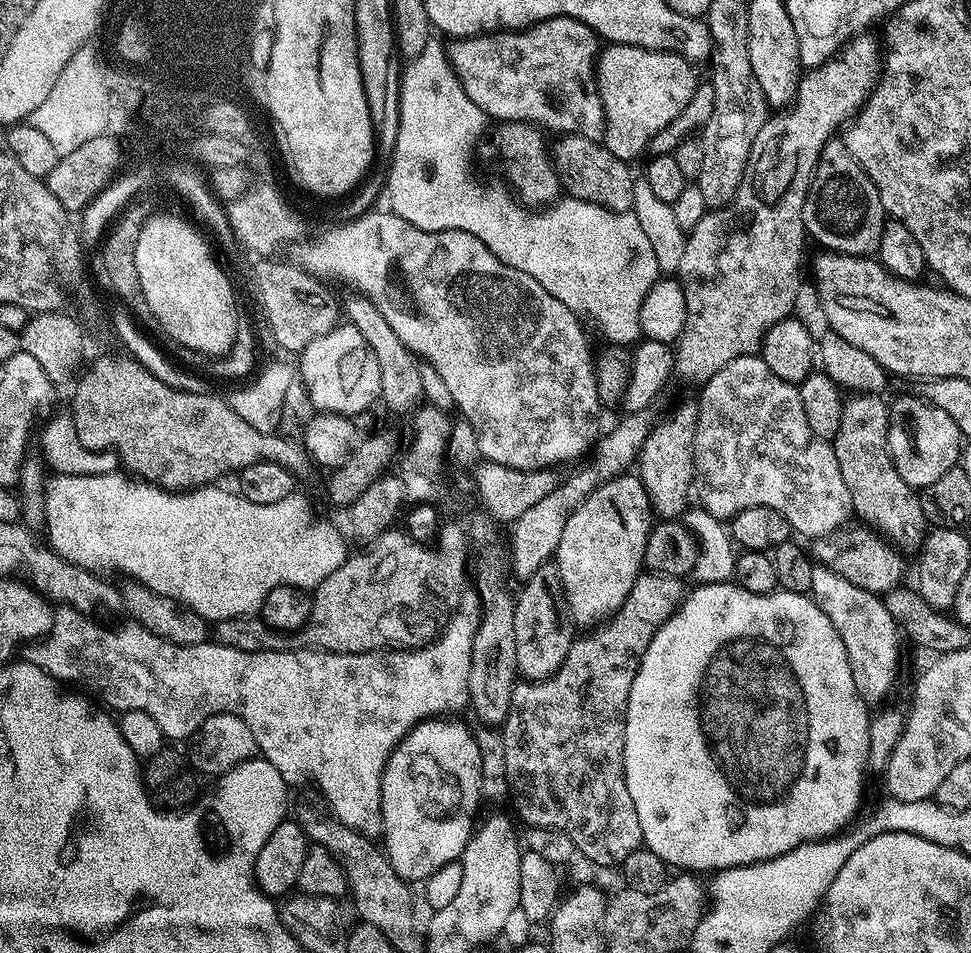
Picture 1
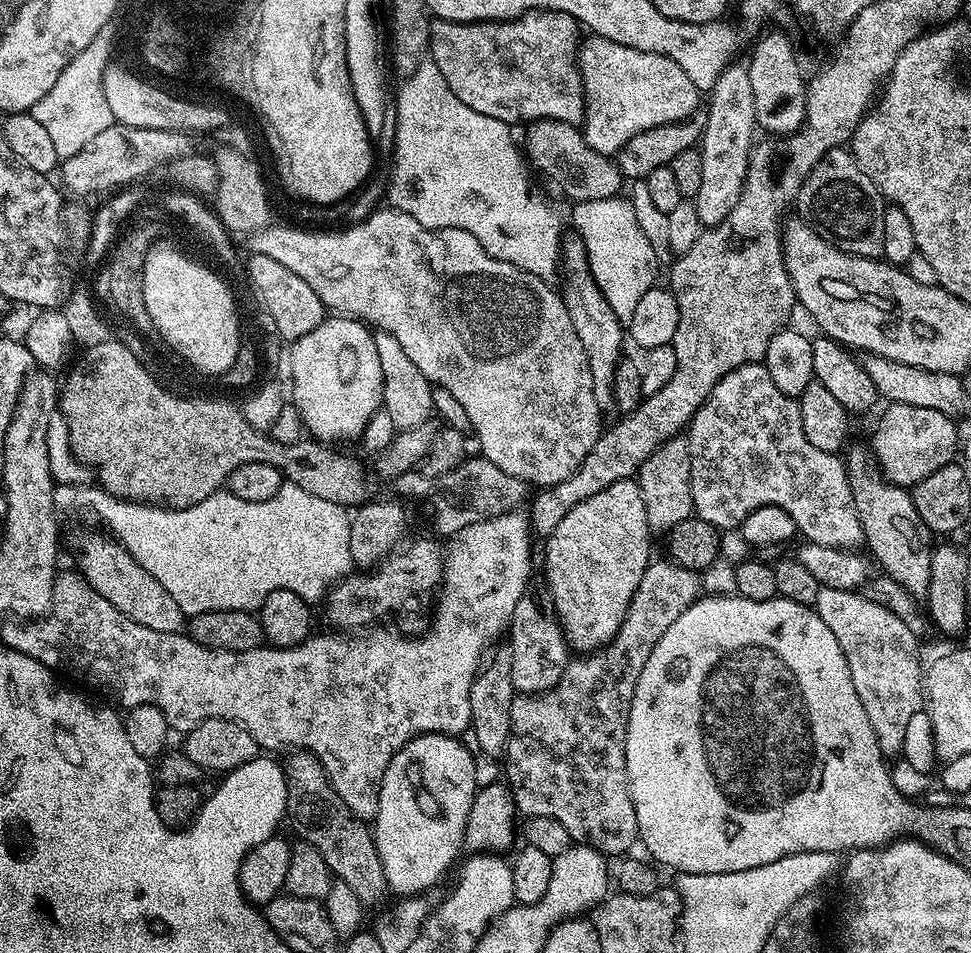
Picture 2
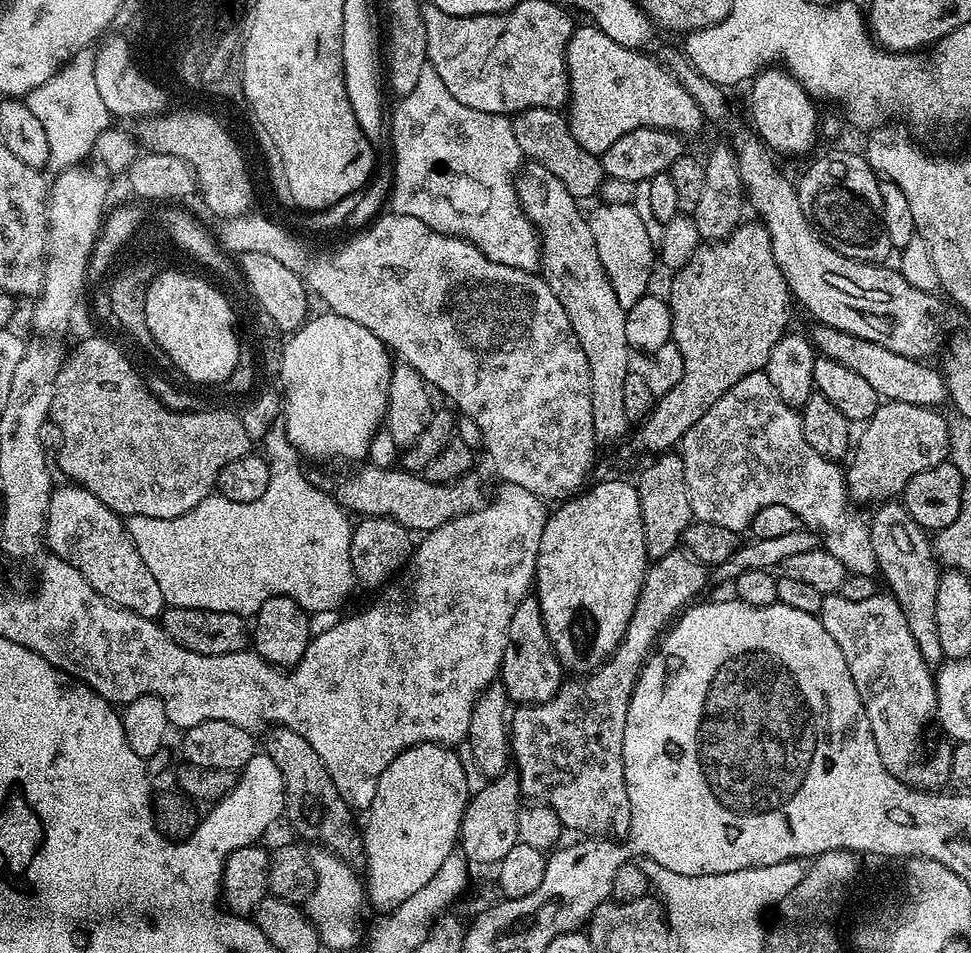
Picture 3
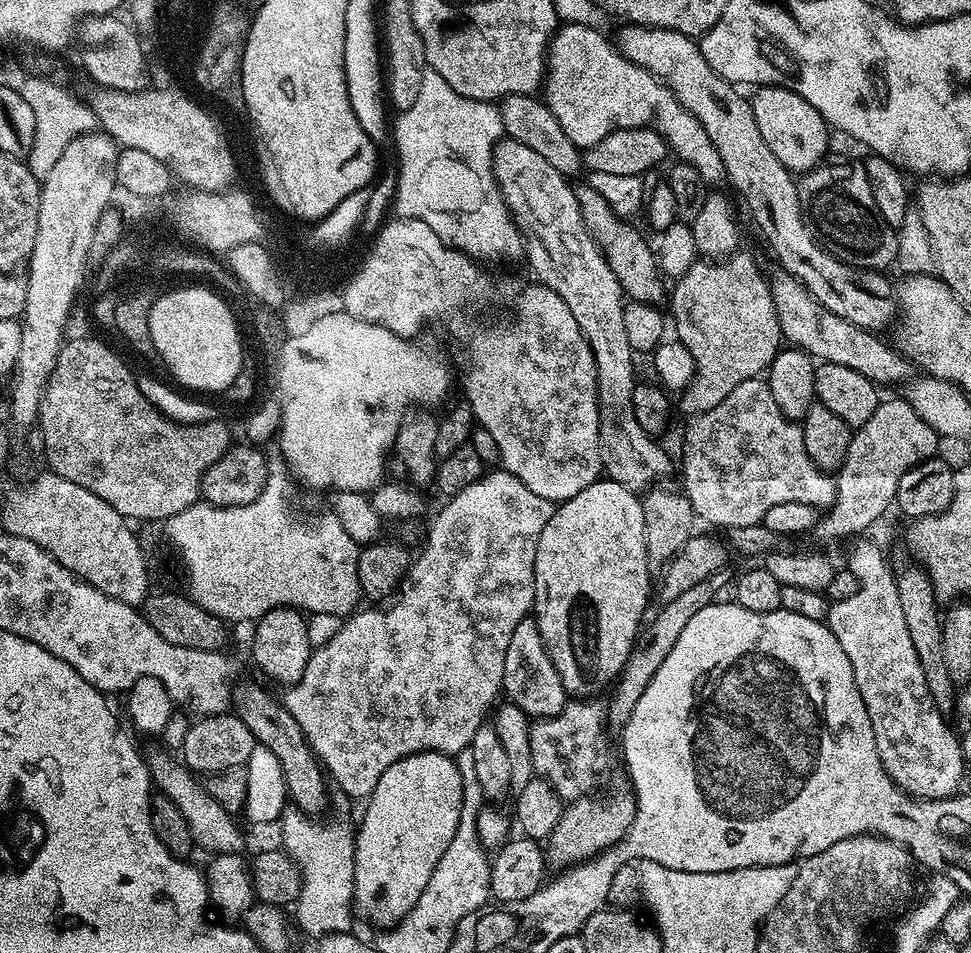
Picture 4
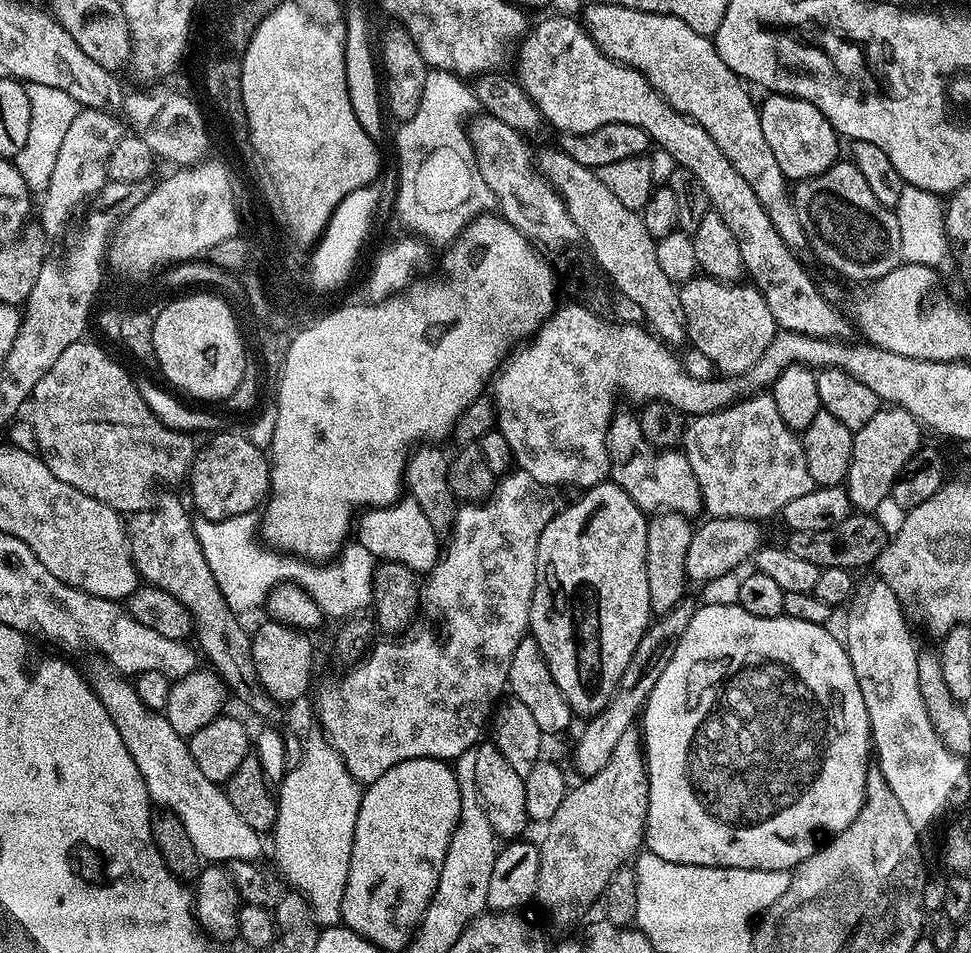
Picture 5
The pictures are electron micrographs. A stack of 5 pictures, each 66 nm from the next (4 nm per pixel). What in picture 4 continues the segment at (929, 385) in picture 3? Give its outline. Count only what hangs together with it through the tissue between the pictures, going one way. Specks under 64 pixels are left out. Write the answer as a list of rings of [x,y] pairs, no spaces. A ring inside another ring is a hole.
[[[776,270],[776,273],[771,273],[770,283],[781,337],[793,347],[803,349],[817,361],[856,370],[880,386],[892,382],[905,383],[913,375],[912,362],[905,359],[889,343],[887,345],[880,340],[875,331],[856,326],[844,318],[838,318],[838,314],[826,310],[826,306],[819,304],[814,294],[810,294],[810,290],[806,290],[806,286],[802,286],[802,282],[795,280],[788,272]]]

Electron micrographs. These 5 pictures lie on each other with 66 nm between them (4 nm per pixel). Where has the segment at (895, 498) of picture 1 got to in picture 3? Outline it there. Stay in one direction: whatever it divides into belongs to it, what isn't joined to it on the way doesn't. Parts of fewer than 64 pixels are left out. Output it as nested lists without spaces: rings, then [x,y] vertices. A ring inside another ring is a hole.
[[[884,502],[873,512],[876,513],[872,520],[870,516],[868,529],[870,542],[874,542],[879,575],[882,580],[884,575],[887,591],[898,602],[910,626],[910,634],[914,634],[914,642],[918,642],[918,654],[922,654],[929,666],[939,666],[945,663],[942,646],[938,642],[938,582],[942,568],[933,541],[926,529],[910,518],[903,503]]]

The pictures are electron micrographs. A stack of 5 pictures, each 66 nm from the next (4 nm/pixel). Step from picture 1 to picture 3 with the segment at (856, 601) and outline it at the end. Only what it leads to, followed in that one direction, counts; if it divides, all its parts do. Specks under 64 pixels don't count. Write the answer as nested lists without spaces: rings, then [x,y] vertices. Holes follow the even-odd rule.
[[[838,594],[825,595],[822,610],[818,613],[826,634],[838,642],[846,666],[850,666],[850,678],[858,686],[858,698],[866,706],[866,718],[870,718],[870,730],[874,730],[874,742],[878,745],[878,755],[882,757],[882,766],[894,774],[904,784],[910,784],[920,790],[940,790],[949,783],[952,774],[952,754],[946,747],[940,748],[929,760],[920,764],[920,747],[924,744],[924,723],[936,714],[936,681],[933,669],[918,654],[918,642],[910,634],[910,626],[891,594],[877,594],[865,598],[863,602],[850,602]]]

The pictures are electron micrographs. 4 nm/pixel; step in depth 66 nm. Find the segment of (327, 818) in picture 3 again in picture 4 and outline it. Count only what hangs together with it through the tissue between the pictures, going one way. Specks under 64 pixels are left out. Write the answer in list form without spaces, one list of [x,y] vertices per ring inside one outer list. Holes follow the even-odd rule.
[[[237,683],[233,689],[233,699],[235,707],[239,709],[238,715],[246,722],[246,726],[250,726],[250,730],[254,734],[257,745],[261,748],[266,748],[274,754],[274,758],[278,758],[278,762],[284,771],[284,781],[288,787],[288,794],[293,804],[299,811],[309,814],[311,817],[319,817],[320,812],[328,802],[328,788],[324,782],[326,780],[326,772],[322,767],[317,755],[313,752],[308,739],[302,734],[302,730],[298,726],[298,722],[294,722],[294,718],[288,710],[283,706],[283,703],[272,701],[272,696],[264,688],[259,688],[256,684],[240,684]]]

